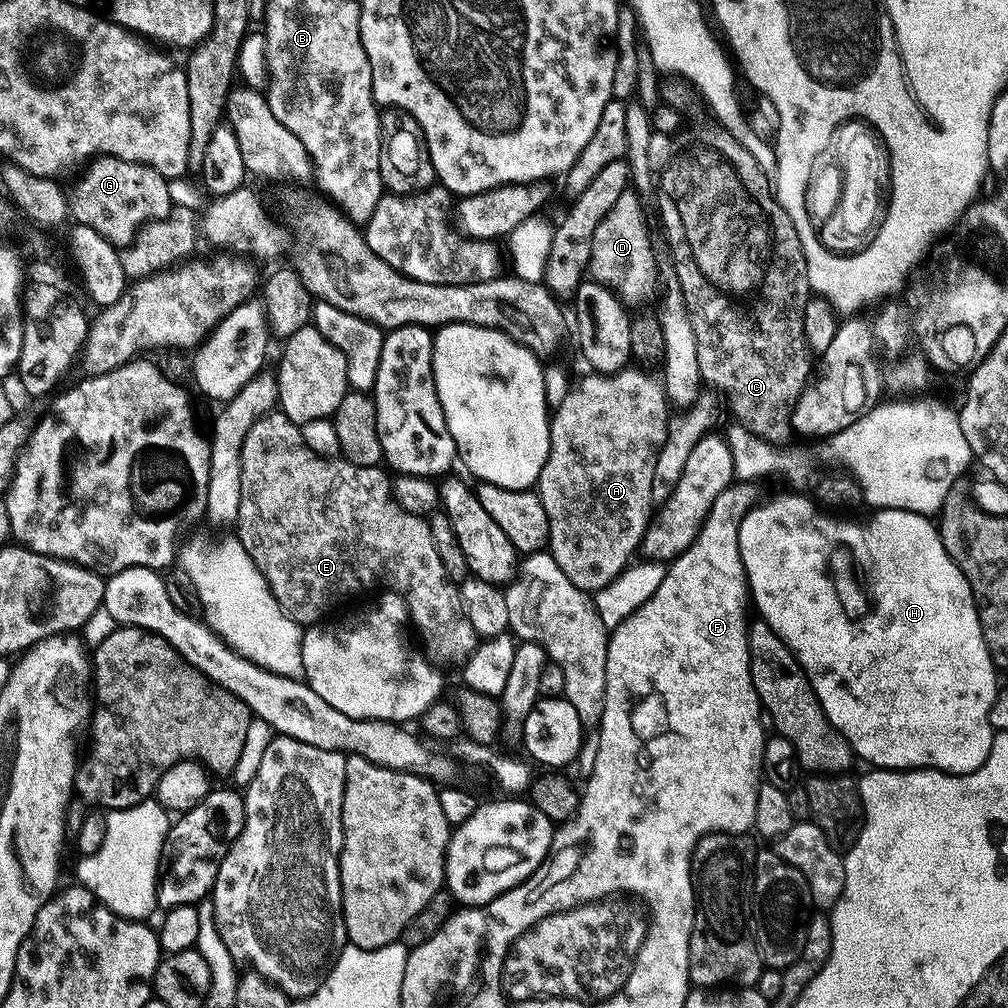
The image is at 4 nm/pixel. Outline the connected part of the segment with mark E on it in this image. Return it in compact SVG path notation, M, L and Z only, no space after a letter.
M273 410L266 413L254 426L250 426L250 434L246 434L246 442L242 442L242 494L238 498L238 514L234 521L234 535L242 542L246 554L258 566L262 578L270 586L274 598L282 606L282 610L291 620L295 620L301 626L311 626L319 624L325 619L324 616L339 600L344 600L347 596L356 596L363 588L368 588L371 584L381 584L381 589L396 592L406 602L408 615L411 623L420 631L419 643L422 651L433 664L445 666L444 664L456 664L463 666L470 658L470 654L475 650L478 637L474 626L470 626L470 618L464 613L464 600L460 597L460 589L457 581L451 580L446 572L446 566L442 564L442 558L438 556L438 550L432 537L431 523L421 513L411 512L400 505L394 495L394 484L389 473L383 467L367 468L366 466L354 466L349 460L343 458L333 458L330 456L320 456L306 442L300 433L300 424L292 421L280 410Z

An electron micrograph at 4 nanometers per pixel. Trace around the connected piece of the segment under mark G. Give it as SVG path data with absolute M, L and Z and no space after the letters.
M101 154L88 166L73 182L72 189L67 189L68 216L76 224L98 230L98 234L102 234L102 238L106 238L111 244L131 244L144 224L167 216L174 206L172 192L168 189L169 177L158 174L158 170L150 166Z

